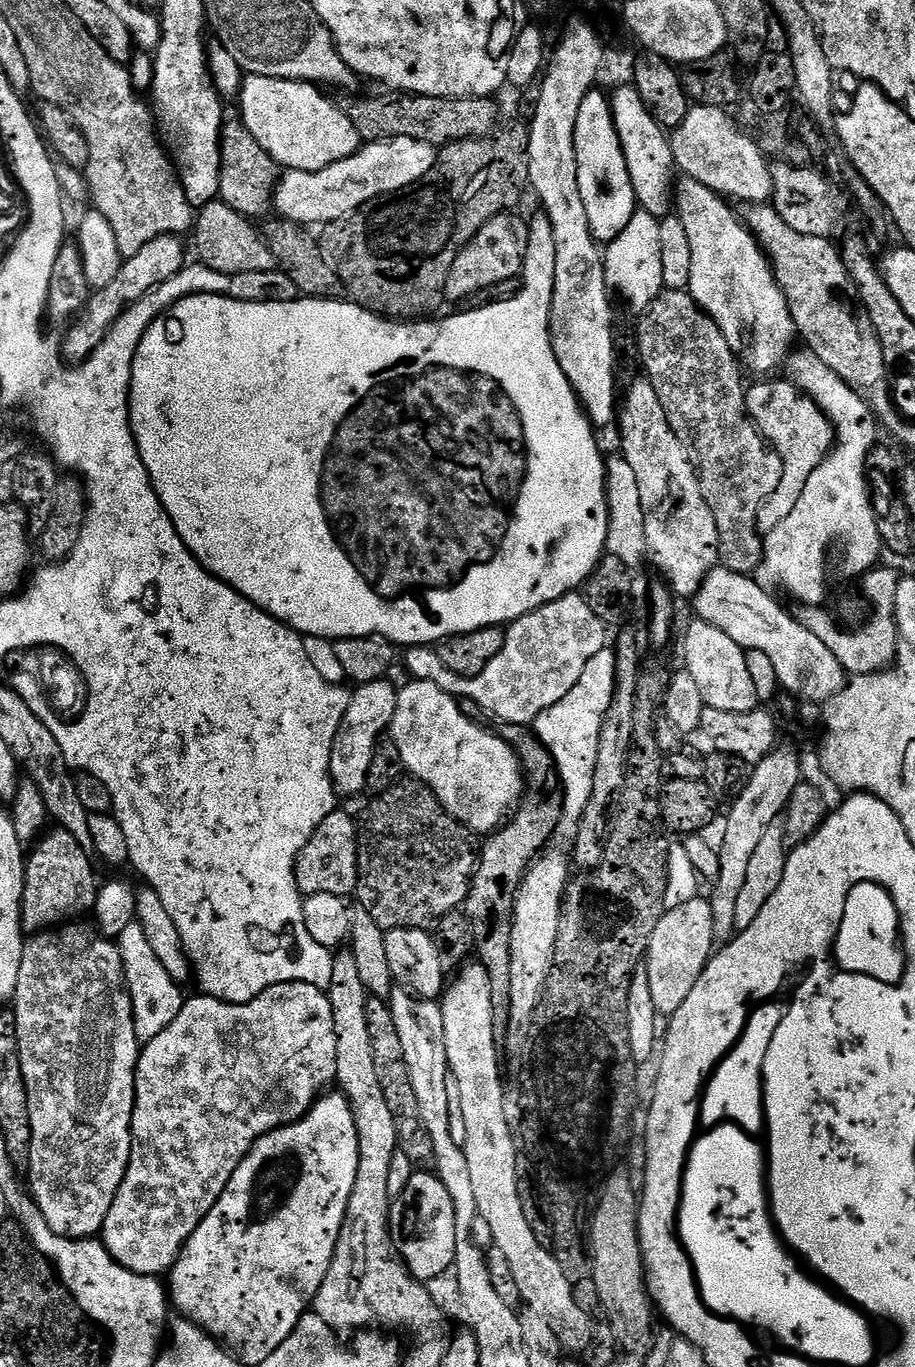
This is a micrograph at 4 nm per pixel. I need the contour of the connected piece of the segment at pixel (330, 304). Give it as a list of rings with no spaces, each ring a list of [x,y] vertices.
[[[537,214],[537,216],[536,216],[536,217],[534,217],[534,218],[533,218],[533,217],[531,217],[531,220],[530,220],[530,223],[529,223],[529,226],[528,226],[528,249],[527,249],[527,250],[526,250],[526,258],[525,258],[525,259],[524,259],[524,271],[523,271],[523,273],[522,273],[522,281],[523,281],[523,280],[524,280],[524,285],[522,285],[522,286],[521,286],[521,288],[520,288],[520,293],[518,293],[518,294],[517,294],[517,296],[512,296],[512,297],[510,297],[510,298],[509,298],[509,300],[500,300],[500,301],[498,301],[498,302],[497,302],[497,304],[488,304],[488,305],[486,305],[486,306],[485,306],[485,308],[476,308],[476,309],[474,309],[474,310],[473,310],[473,312],[460,312],[460,313],[458,313],[458,314],[457,314],[457,316],[448,316],[448,317],[446,317],[446,318],[445,318],[445,320],[436,320],[436,319],[437,319],[437,318],[428,318],[428,319],[425,319],[425,320],[424,320],[424,321],[423,321],[423,322],[397,322],[397,321],[395,321],[395,320],[390,320],[390,319],[387,319],[387,318],[385,318],[385,317],[382,317],[382,316],[377,316],[377,315],[376,315],[376,313],[374,313],[374,312],[367,312],[367,310],[366,310],[366,309],[364,309],[364,308],[362,308],[362,307],[360,307],[360,305],[359,305],[359,304],[357,304],[357,303],[355,303],[355,302],[345,302],[345,301],[344,301],[344,300],[343,300],[343,299],[338,299],[338,300],[332,300],[332,299],[311,299],[311,298],[301,298],[301,299],[298,299],[298,300],[291,300],[291,301],[290,301],[290,302],[266,302],[266,303],[265,303],[265,304],[259,304],[259,303],[258,303],[258,302],[242,302],[242,301],[241,301],[241,300],[234,300],[234,299],[232,299],[232,297],[231,297],[231,296],[229,296],[229,295],[227,295],[227,294],[225,294],[225,295],[222,295],[222,296],[188,296],[188,297],[186,297],[186,299],[185,299],[185,300],[179,300],[179,302],[178,302],[178,303],[176,303],[176,305],[175,305],[175,306],[174,306],[174,307],[172,307],[172,308],[169,308],[169,309],[168,309],[168,311],[166,311],[166,312],[164,312],[164,313],[162,313],[162,315],[161,315],[161,316],[160,316],[160,317],[158,317],[158,319],[156,319],[156,320],[155,320],[155,321],[154,321],[154,322],[153,322],[153,323],[152,323],[152,325],[150,325],[150,327],[149,327],[149,328],[148,328],[148,329],[147,329],[147,330],[146,330],[146,334],[145,334],[145,335],[144,335],[144,337],[143,337],[143,338],[142,338],[142,342],[141,342],[141,343],[140,343],[140,345],[139,345],[139,346],[138,346],[138,350],[137,350],[137,351],[136,351],[136,353],[135,353],[135,354],[134,354],[134,366],[133,366],[133,367],[132,367],[132,385],[131,385],[131,386],[130,386],[130,390],[129,390],[129,391],[128,391],[128,413],[129,413],[129,414],[130,414],[130,418],[131,418],[131,419],[132,419],[132,433],[133,433],[133,434],[134,434],[134,438],[135,438],[135,439],[136,439],[136,445],[137,445],[137,446],[138,446],[138,450],[139,450],[139,451],[140,451],[140,457],[141,457],[141,458],[142,458],[142,462],[143,462],[143,463],[144,463],[144,465],[145,465],[145,466],[146,466],[146,470],[147,470],[147,471],[148,471],[148,473],[149,473],[149,474],[150,474],[150,478],[151,478],[151,479],[152,479],[152,485],[153,485],[153,486],[154,486],[154,490],[155,490],[155,491],[156,491],[156,493],[157,493],[157,494],[158,494],[158,498],[159,498],[159,499],[160,499],[160,501],[161,501],[161,502],[162,502],[162,506],[163,506],[163,507],[164,507],[164,509],[165,509],[165,510],[166,510],[166,514],[167,514],[167,515],[168,515],[168,517],[169,517],[169,518],[170,518],[170,522],[171,522],[171,523],[172,523],[172,526],[173,526],[173,528],[176,528],[176,529],[177,529],[177,530],[178,530],[178,534],[179,534],[179,535],[180,535],[180,537],[181,537],[181,538],[182,538],[182,542],[183,542],[183,543],[184,543],[184,545],[185,545],[185,546],[187,546],[187,548],[188,548],[188,549],[189,549],[189,550],[191,550],[191,551],[192,551],[192,556],[193,556],[193,558],[195,558],[195,560],[196,560],[196,561],[198,561],[198,562],[199,562],[199,563],[200,563],[200,564],[201,564],[201,566],[202,566],[202,567],[204,567],[204,568],[205,568],[205,569],[206,569],[206,571],[208,571],[208,572],[209,572],[209,574],[210,574],[210,575],[212,575],[212,576],[215,576],[215,577],[216,577],[216,579],[218,579],[218,580],[223,580],[223,581],[224,581],[224,583],[226,583],[226,584],[229,584],[229,586],[231,586],[231,587],[232,587],[232,589],[233,589],[233,590],[235,590],[235,592],[236,592],[236,593],[238,593],[238,595],[239,595],[239,596],[244,596],[244,597],[246,597],[246,599],[247,599],[247,600],[249,600],[249,601],[250,601],[250,602],[251,602],[251,603],[252,603],[252,604],[253,604],[253,605],[254,605],[254,606],[258,606],[258,607],[259,607],[259,608],[260,608],[260,609],[262,609],[262,611],[263,611],[263,612],[265,612],[265,613],[266,613],[266,614],[270,614],[270,615],[271,615],[271,616],[272,616],[272,617],[274,617],[274,619],[276,619],[276,620],[280,620],[280,621],[282,621],[282,622],[283,622],[283,624],[287,624],[287,625],[288,625],[288,627],[290,627],[290,628],[293,628],[293,630],[294,630],[294,631],[296,631],[296,632],[298,632],[298,633],[300,633],[300,635],[301,635],[301,636],[303,636],[303,637],[305,637],[305,636],[320,636],[320,637],[322,637],[322,638],[323,638],[323,639],[324,639],[324,640],[331,640],[331,641],[333,641],[333,642],[335,642],[335,641],[337,641],[337,640],[345,640],[345,639],[346,639],[346,638],[354,638],[354,637],[355,637],[355,636],[384,636],[384,637],[385,637],[385,638],[387,638],[387,640],[391,640],[391,641],[392,641],[392,643],[393,643],[393,644],[395,644],[395,645],[397,645],[397,646],[432,646],[432,645],[435,645],[435,644],[436,644],[436,643],[437,643],[437,642],[439,642],[439,641],[442,641],[442,640],[447,640],[447,639],[448,639],[448,637],[450,637],[450,636],[461,636],[461,635],[462,635],[462,634],[463,634],[463,633],[464,633],[464,632],[473,632],[473,631],[474,631],[474,630],[478,630],[478,629],[479,629],[479,628],[495,628],[495,627],[497,627],[497,626],[507,626],[507,625],[509,625],[509,624],[511,624],[511,623],[512,623],[512,621],[514,621],[514,620],[517,620],[517,619],[518,619],[518,618],[522,618],[522,617],[523,617],[523,616],[525,616],[525,615],[526,615],[526,614],[530,614],[530,613],[531,613],[531,612],[533,612],[533,611],[534,611],[534,610],[538,610],[538,609],[539,609],[539,608],[541,608],[541,607],[542,607],[542,606],[546,606],[546,605],[547,605],[547,604],[549,604],[549,603],[550,603],[550,602],[554,602],[554,601],[555,601],[555,600],[557,600],[557,599],[558,599],[558,598],[562,598],[562,597],[563,597],[563,596],[567,596],[567,595],[569,595],[569,594],[572,594],[572,593],[575,593],[575,592],[576,592],[576,591],[577,591],[577,589],[579,589],[579,588],[580,588],[580,587],[581,587],[581,585],[583,585],[583,584],[584,584],[584,583],[585,583],[585,581],[587,581],[587,579],[588,579],[588,577],[589,577],[589,576],[591,576],[591,575],[592,575],[592,572],[593,572],[593,571],[594,571],[594,570],[595,570],[595,569],[596,569],[596,567],[598,567],[598,566],[599,566],[599,565],[600,565],[600,561],[601,561],[601,559],[602,559],[602,557],[603,557],[603,556],[604,556],[604,555],[605,555],[605,552],[606,552],[606,545],[607,545],[607,543],[608,543],[608,493],[607,493],[607,491],[606,491],[606,460],[605,460],[605,457],[604,457],[604,456],[603,456],[603,455],[602,455],[602,456],[601,456],[601,457],[600,457],[600,448],[599,448],[599,446],[598,446],[598,445],[596,445],[596,436],[595,436],[595,434],[596,434],[596,435],[597,435],[597,433],[596,433],[596,432],[595,432],[595,431],[594,431],[594,425],[593,425],[593,423],[592,423],[592,421],[591,421],[591,420],[589,420],[589,419],[588,419],[588,417],[587,417],[587,415],[586,415],[586,413],[585,413],[585,411],[584,411],[584,409],[583,409],[583,408],[581,408],[581,406],[580,406],[580,402],[579,402],[579,400],[577,400],[577,398],[576,398],[576,392],[575,392],[575,390],[574,390],[574,389],[572,389],[572,387],[571,387],[571,386],[570,386],[570,382],[569,382],[569,381],[568,381],[568,379],[567,379],[567,378],[566,378],[566,374],[562,374],[562,366],[558,366],[558,358],[557,358],[557,357],[556,357],[556,355],[555,355],[555,354],[554,354],[554,350],[553,350],[553,349],[552,349],[552,329],[551,329],[551,328],[549,328],[549,327],[548,327],[548,320],[549,320],[549,318],[551,318],[551,316],[552,316],[552,295],[553,295],[553,294],[554,294],[554,274],[555,274],[555,273],[556,273],[556,243],[555,243],[555,242],[554,242],[554,230],[553,230],[553,229],[552,229],[552,227],[551,227],[551,226],[550,226],[550,222],[549,222],[549,221],[548,221],[548,217],[547,217],[547,216],[545,216],[545,215],[543,215],[543,214]]]

